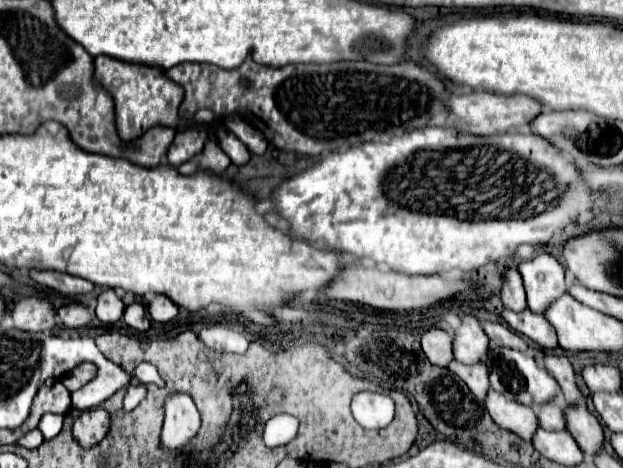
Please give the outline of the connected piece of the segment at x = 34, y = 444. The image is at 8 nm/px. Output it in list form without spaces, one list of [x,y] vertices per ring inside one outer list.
[[[39,430],[27,432],[25,436],[21,436],[21,438],[17,440],[17,444],[19,444],[19,446],[23,446],[23,448],[39,448],[39,446],[41,446],[41,442],[43,442],[43,436],[41,436],[41,432],[39,432]]]

